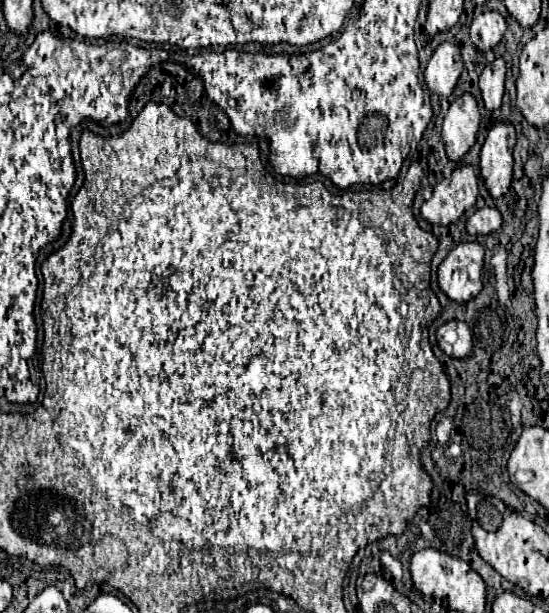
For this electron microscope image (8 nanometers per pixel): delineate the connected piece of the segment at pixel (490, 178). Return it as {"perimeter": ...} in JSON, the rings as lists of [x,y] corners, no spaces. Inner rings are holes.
{"perimeter":[[[495,124],[481,148],[481,176],[493,198],[509,192],[513,180],[513,148],[515,128],[511,124]]]}

